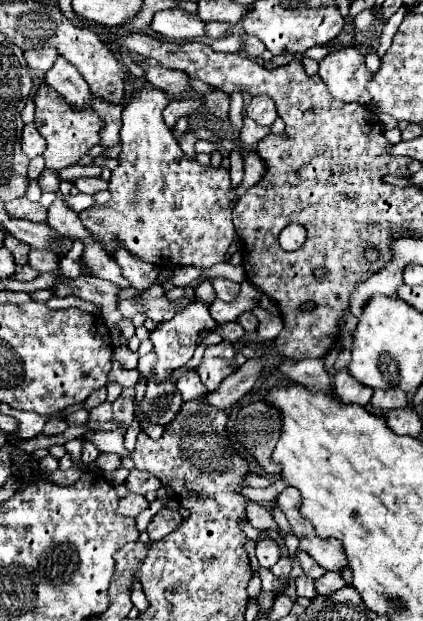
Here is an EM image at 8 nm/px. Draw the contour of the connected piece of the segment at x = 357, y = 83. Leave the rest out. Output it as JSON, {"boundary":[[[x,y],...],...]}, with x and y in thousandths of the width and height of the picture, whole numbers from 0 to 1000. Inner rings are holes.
{"boundary":[[[842,77],[785,81],[757,97],[752,119],[794,161],[846,164],[861,171],[875,164],[865,135],[879,129],[879,116],[870,116],[861,90]]]}

